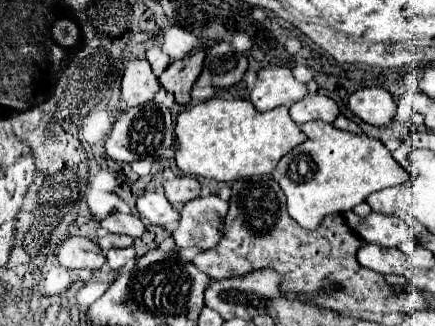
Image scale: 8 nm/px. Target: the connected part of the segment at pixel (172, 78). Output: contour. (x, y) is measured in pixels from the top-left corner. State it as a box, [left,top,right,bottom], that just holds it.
[159,50,205,106]

